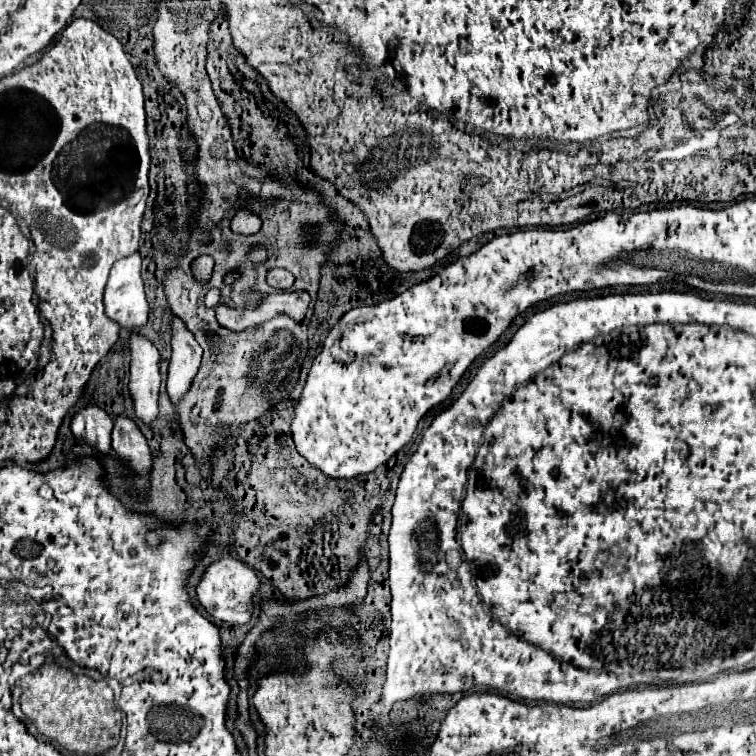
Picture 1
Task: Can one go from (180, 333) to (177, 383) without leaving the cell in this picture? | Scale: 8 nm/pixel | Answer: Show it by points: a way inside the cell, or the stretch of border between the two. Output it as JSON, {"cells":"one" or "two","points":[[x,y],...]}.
{"cells":"one","points":[[178,358]]}

